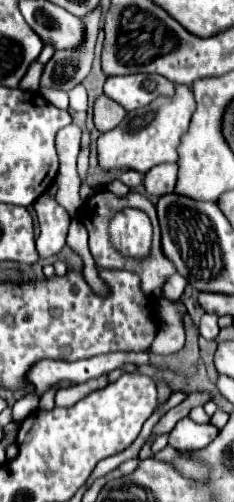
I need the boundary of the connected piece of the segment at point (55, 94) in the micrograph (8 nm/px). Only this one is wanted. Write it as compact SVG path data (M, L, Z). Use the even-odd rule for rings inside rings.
M40 86L40 94L46 96L48 102L52 102L58 108L68 108L68 94L64 90L54 90L54 88L42 88Z

